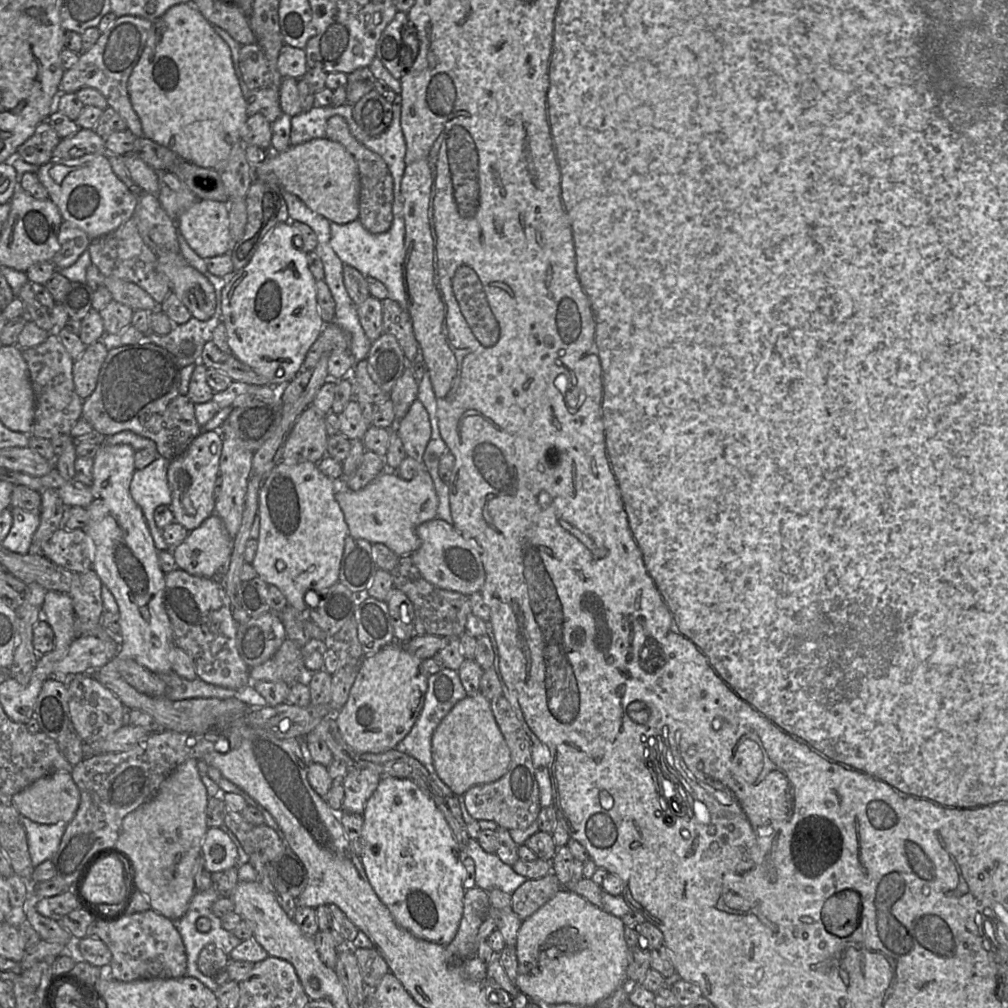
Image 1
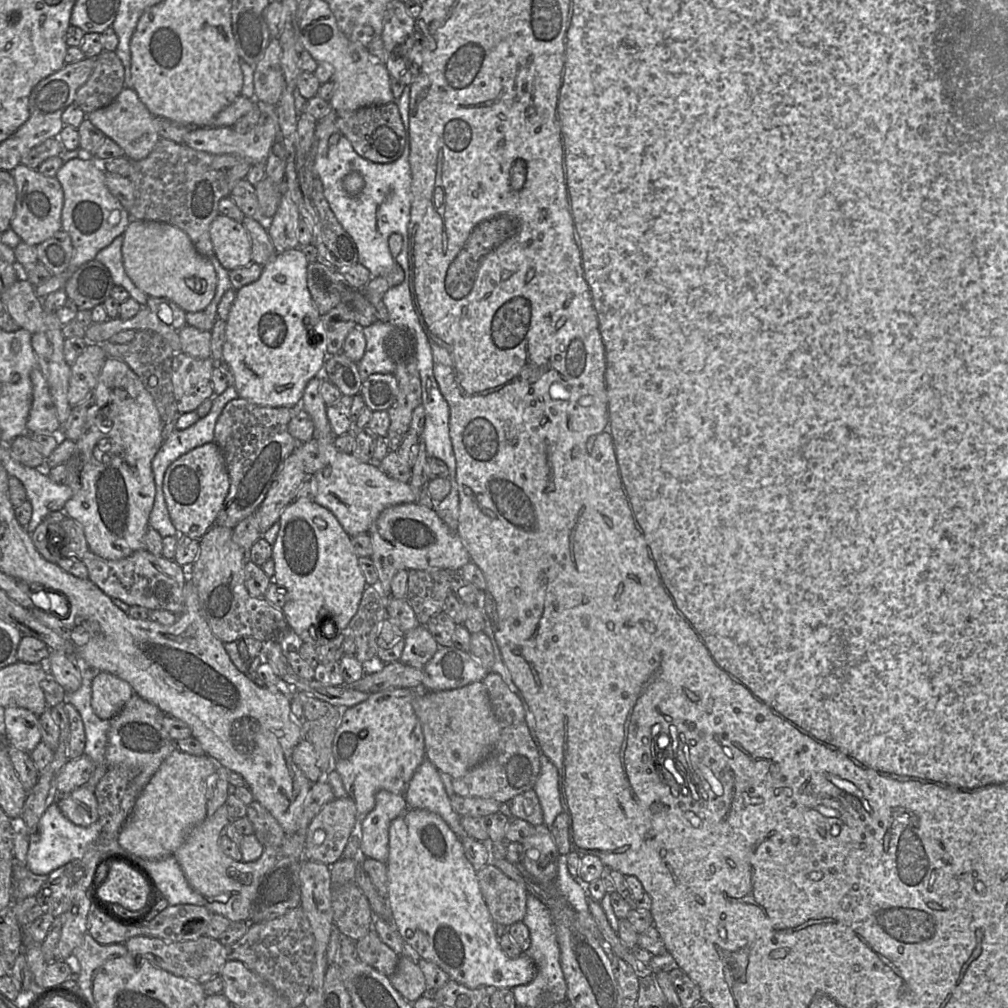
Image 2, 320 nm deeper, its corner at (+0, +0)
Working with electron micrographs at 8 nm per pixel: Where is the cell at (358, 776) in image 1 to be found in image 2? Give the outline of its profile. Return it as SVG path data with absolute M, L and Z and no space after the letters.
M380 790L375 806L361 824L360 850L366 858L386 864L389 856L389 826L408 809L404 796Z

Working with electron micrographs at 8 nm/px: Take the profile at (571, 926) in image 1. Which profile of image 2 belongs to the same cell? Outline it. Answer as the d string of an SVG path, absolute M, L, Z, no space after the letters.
M408 808L402 815L395 818L389 826L389 856L386 866L388 876L388 894L386 900L391 910L392 923L395 925L403 941L413 949L419 958L436 964L448 974L451 980L470 989L486 987L490 988L490 992L492 989L497 988L512 989L518 985L526 985L535 978L537 969L530 957L522 954L517 958L509 958L502 950L495 923L479 888L476 871L464 854L462 841L438 814L423 809Z

